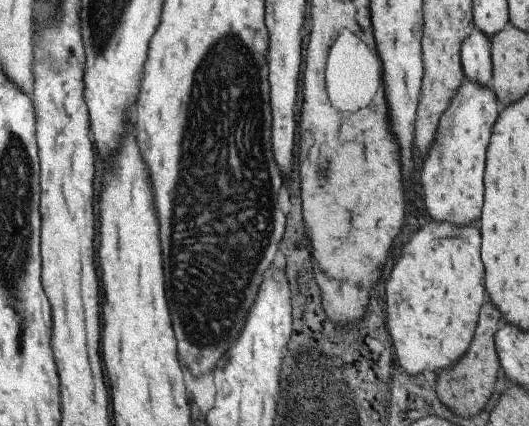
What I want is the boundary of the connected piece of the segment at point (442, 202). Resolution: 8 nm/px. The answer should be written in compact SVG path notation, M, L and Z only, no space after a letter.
M463 80L442 114L435 130L433 143L422 160L420 186L426 212L432 220L450 224L472 224L482 208L482 168L484 150L488 144L490 128L498 116L498 102L486 86Z

